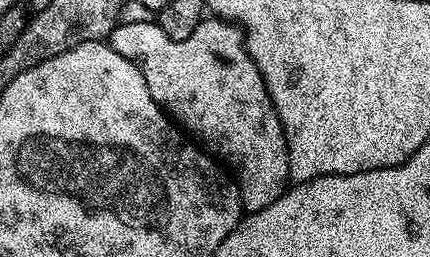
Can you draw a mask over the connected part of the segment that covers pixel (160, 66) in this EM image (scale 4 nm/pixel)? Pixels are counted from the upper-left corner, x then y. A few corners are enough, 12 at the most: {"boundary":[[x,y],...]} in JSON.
{"boundary":[[236,23],[109,45],[229,167],[247,214],[288,189],[287,137]]}

